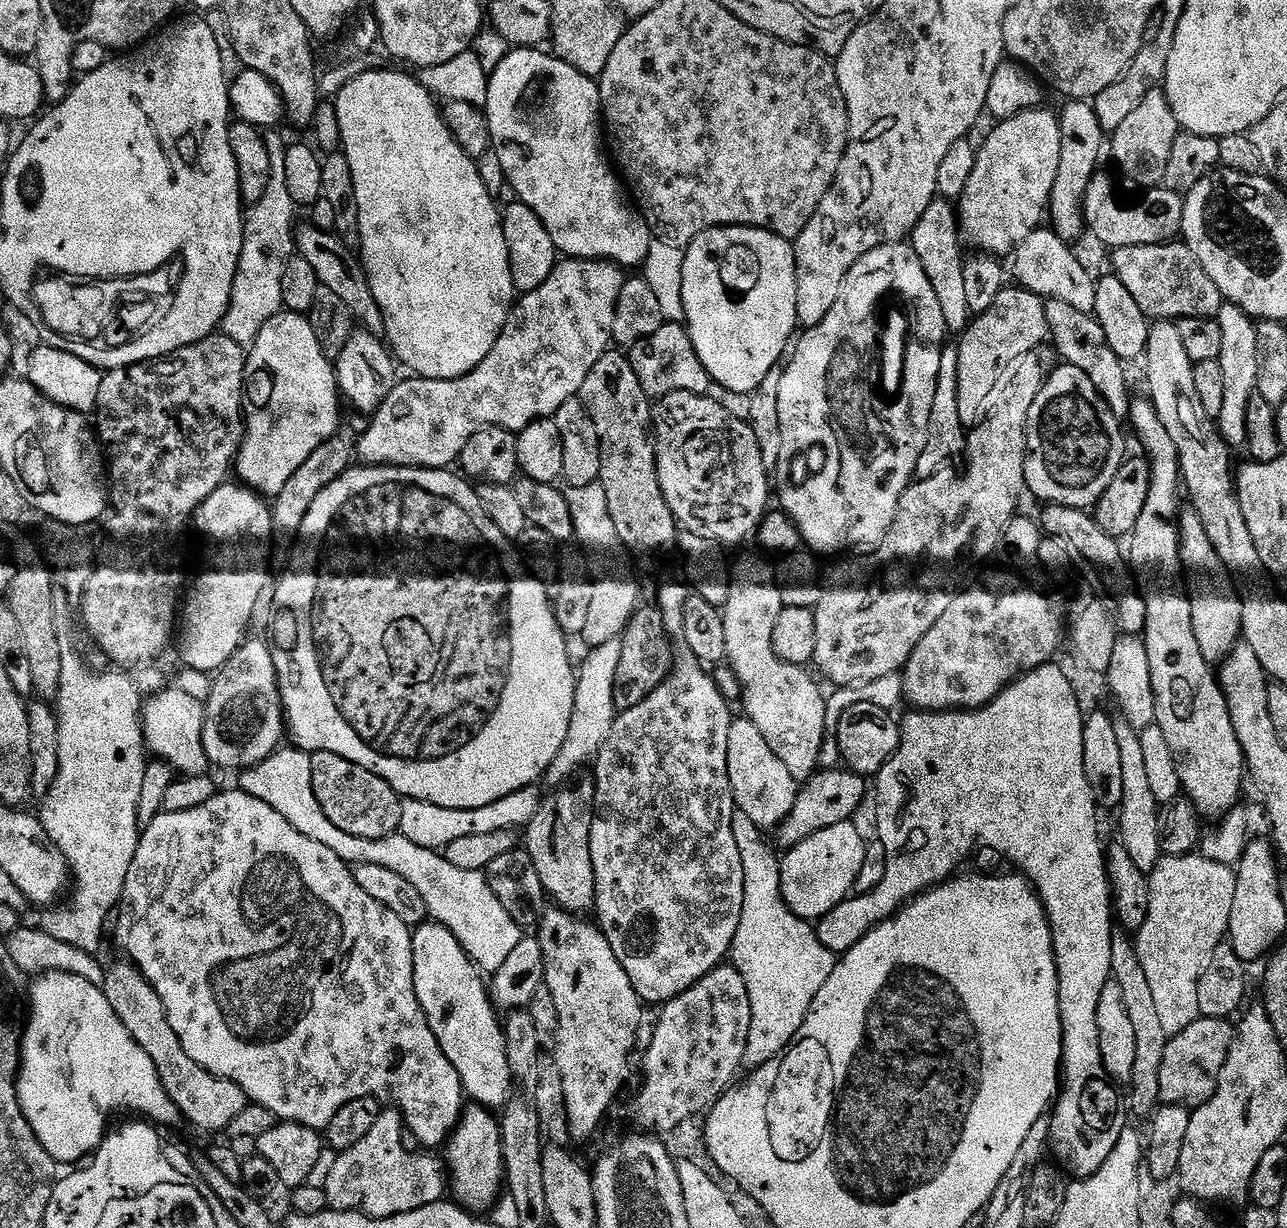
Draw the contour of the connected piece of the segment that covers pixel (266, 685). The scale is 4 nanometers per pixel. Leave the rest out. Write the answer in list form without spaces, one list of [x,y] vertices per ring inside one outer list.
[[[245,639],[240,649],[224,663],[218,675],[213,679],[213,690],[207,703],[204,704],[205,722],[202,726],[202,746],[204,747],[209,765],[220,768],[254,768],[268,759],[273,752],[281,747],[286,736],[286,721],[284,718],[284,703],[280,697],[278,674],[274,670],[274,658],[267,639]]]

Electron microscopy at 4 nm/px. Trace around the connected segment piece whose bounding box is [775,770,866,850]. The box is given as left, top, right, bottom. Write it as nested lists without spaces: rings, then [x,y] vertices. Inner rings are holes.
[[[851,770],[824,771],[817,771],[816,775],[809,778],[797,791],[794,810],[790,810],[790,814],[775,833],[775,843],[780,843],[781,849],[798,846],[798,842],[810,838],[810,834],[818,834],[818,830],[827,830],[830,826],[838,826],[838,822],[849,822],[853,819],[852,815],[859,810],[860,803],[864,800],[865,777]]]

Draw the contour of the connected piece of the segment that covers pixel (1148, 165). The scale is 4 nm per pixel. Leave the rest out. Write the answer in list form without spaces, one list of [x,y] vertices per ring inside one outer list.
[[[1160,88],[1150,90],[1141,104],[1122,121],[1122,126],[1111,133],[1112,160],[1140,190],[1161,187],[1166,178],[1166,166],[1170,163],[1170,150],[1174,150],[1174,142],[1181,131],[1167,94]]]

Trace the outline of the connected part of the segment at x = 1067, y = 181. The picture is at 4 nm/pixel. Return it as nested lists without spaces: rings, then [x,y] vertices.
[[[1074,100],[1065,103],[1064,112],[1059,113],[1062,130],[1062,154],[1058,166],[1058,178],[1054,178],[1052,203],[1050,205],[1050,224],[1060,237],[1076,242],[1086,232],[1084,199],[1093,176],[1097,175],[1096,163],[1100,160],[1100,147],[1105,147],[1106,134],[1100,125],[1095,107],[1087,100]]]

